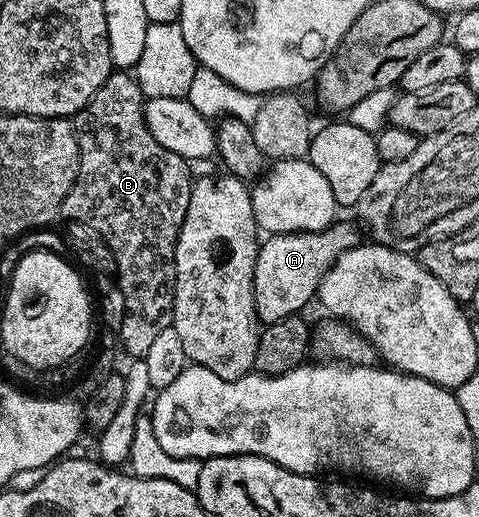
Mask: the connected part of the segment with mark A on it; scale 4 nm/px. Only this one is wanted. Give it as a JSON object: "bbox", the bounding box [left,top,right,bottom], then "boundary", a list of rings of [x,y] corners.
{"bbox":[253,219,359,326],"boundary":[[[338,219],[326,229],[314,233],[275,233],[258,244],[253,272],[253,298],[257,319],[262,326],[300,314],[301,308],[316,298],[319,283],[335,259],[359,243],[358,226],[353,225]]]}

